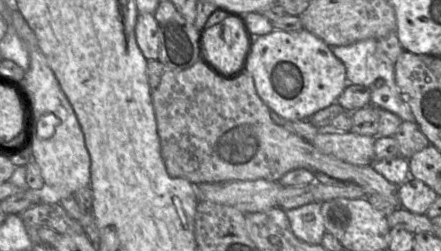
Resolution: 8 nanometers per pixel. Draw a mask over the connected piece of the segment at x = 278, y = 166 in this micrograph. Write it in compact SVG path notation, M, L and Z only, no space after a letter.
M198 60L194 65L187 69L165 70L158 87L152 91L152 102L156 116L157 131L160 138L162 158L164 160L167 172L172 177L184 178L193 183L194 185L210 182L228 182L234 180L252 181L257 179L264 179L268 181L279 181L282 176L285 175L287 172L293 169L305 168L316 177L316 182L330 185L359 185L365 190L368 195L378 194L386 198L388 201L392 202L394 205L399 205L398 186L387 181L382 175L377 173L372 166L357 166L342 161L331 155L325 154L320 150L316 149L311 144L311 142L308 142L296 133L277 125L271 119L271 110L258 96L255 89L253 77L249 73L242 75L236 80L224 80L212 73L200 60Z

